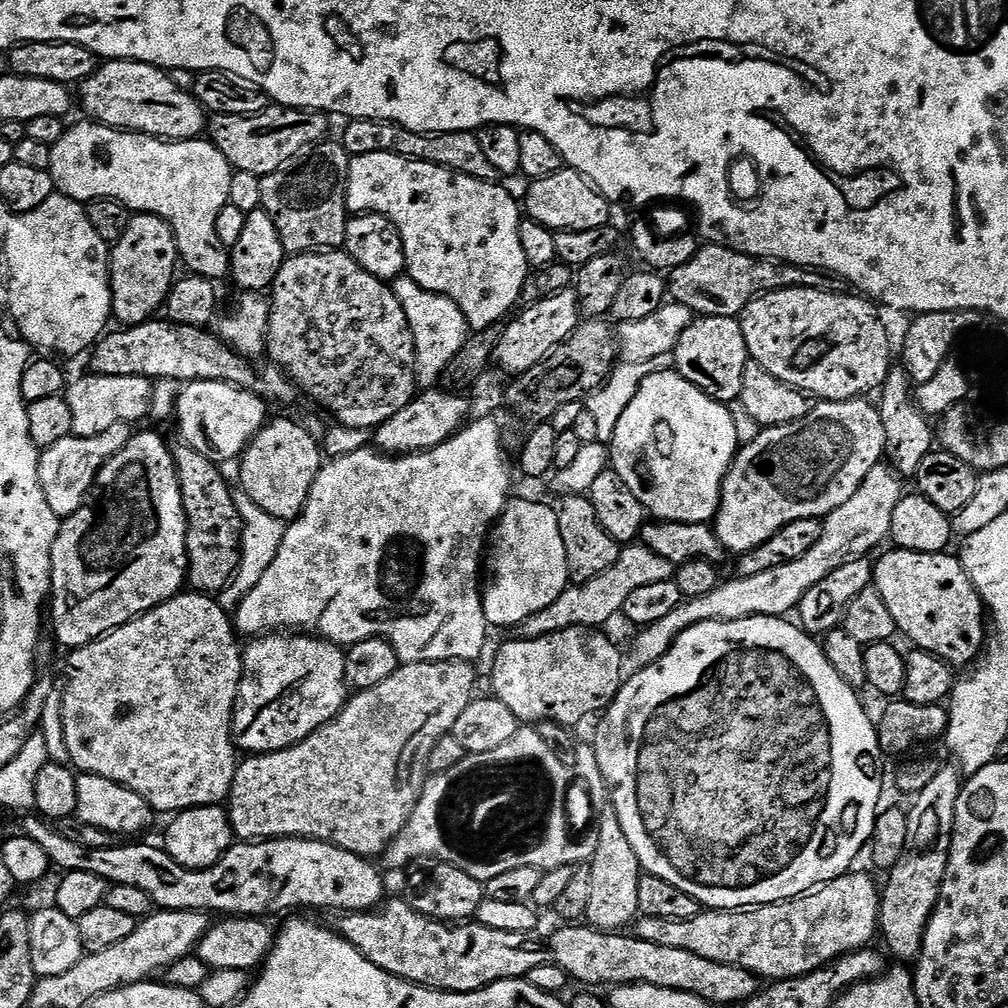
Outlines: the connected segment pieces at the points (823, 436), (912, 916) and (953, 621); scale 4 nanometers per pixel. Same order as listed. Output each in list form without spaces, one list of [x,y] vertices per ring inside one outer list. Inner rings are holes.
[[[857,398],[854,400],[825,400],[817,403],[815,406],[809,407],[808,413],[805,416],[798,418],[794,422],[757,431],[757,436],[741,452],[739,449],[733,455],[732,463],[728,466],[728,471],[722,477],[722,489],[724,488],[724,493],[720,496],[721,501],[719,500],[714,517],[714,533],[718,542],[724,547],[725,553],[732,554],[732,552],[736,552],[735,554],[743,554],[749,552],[762,542],[766,542],[771,536],[780,532],[787,524],[795,520],[823,518],[829,512],[834,511],[852,492],[856,491],[861,480],[865,480],[870,474],[870,470],[877,467],[881,463],[880,458],[882,459],[880,413],[873,405],[871,408],[866,401],[867,399]]]
[[[947,766],[948,768],[940,768],[931,773],[931,780],[928,785],[922,789],[918,795],[915,797],[916,805],[911,809],[910,807],[907,809],[906,815],[908,817],[908,841],[906,843],[906,847],[904,853],[900,855],[898,858],[898,862],[894,865],[893,868],[887,873],[888,881],[885,882],[884,888],[879,889],[878,895],[880,898],[880,915],[878,917],[878,932],[882,937],[884,935],[884,944],[888,947],[887,955],[891,957],[893,956],[896,959],[896,962],[904,962],[900,960],[908,960],[908,962],[915,961],[916,957],[920,954],[920,943],[922,942],[922,938],[924,937],[924,927],[928,925],[928,920],[932,917],[932,912],[936,909],[936,899],[940,896],[940,883],[944,880],[944,874],[948,867],[948,853],[947,851],[941,850],[941,852],[928,852],[932,848],[932,843],[935,842],[936,839],[940,836],[940,827],[943,826],[944,823],[951,821],[953,817],[956,815],[956,799],[960,796],[960,789],[962,787],[962,776],[959,771],[955,767]]]
[[[905,548],[891,550],[872,569],[871,583],[880,600],[890,610],[890,618],[894,618],[897,633],[916,643],[915,647],[921,652],[928,652],[937,656],[949,666],[964,664],[968,666],[975,661],[986,639],[986,609],[980,603],[975,588],[968,582],[968,577],[963,575],[958,567],[955,555],[948,556],[943,552],[911,552]]]

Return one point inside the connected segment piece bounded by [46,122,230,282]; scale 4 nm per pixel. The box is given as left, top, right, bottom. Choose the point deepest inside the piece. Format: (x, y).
(184, 182)

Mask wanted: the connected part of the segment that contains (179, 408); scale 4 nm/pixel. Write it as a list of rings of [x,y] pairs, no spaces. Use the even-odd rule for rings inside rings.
[[[194,380],[183,385],[175,397],[174,421],[180,436],[187,447],[197,456],[212,461],[217,466],[224,466],[227,460],[235,461],[247,448],[249,440],[260,431],[266,416],[260,413],[261,401],[251,391],[238,388],[234,384],[223,384],[221,380]]]

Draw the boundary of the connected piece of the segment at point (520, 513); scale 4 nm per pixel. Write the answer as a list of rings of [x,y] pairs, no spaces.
[[[514,500],[505,503],[491,529],[490,543],[486,548],[488,581],[482,591],[482,607],[485,621],[496,628],[515,629],[526,618],[544,608],[553,591],[552,544],[557,517],[552,517],[551,510],[544,504]]]

